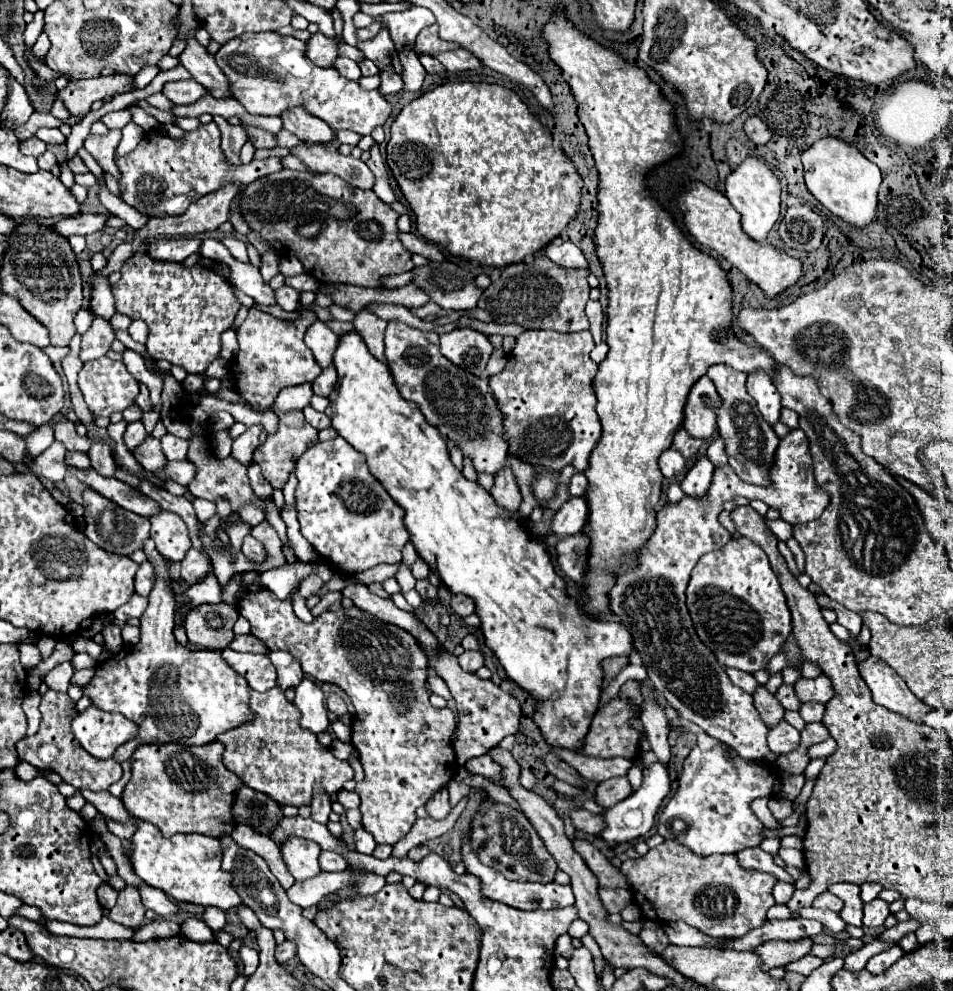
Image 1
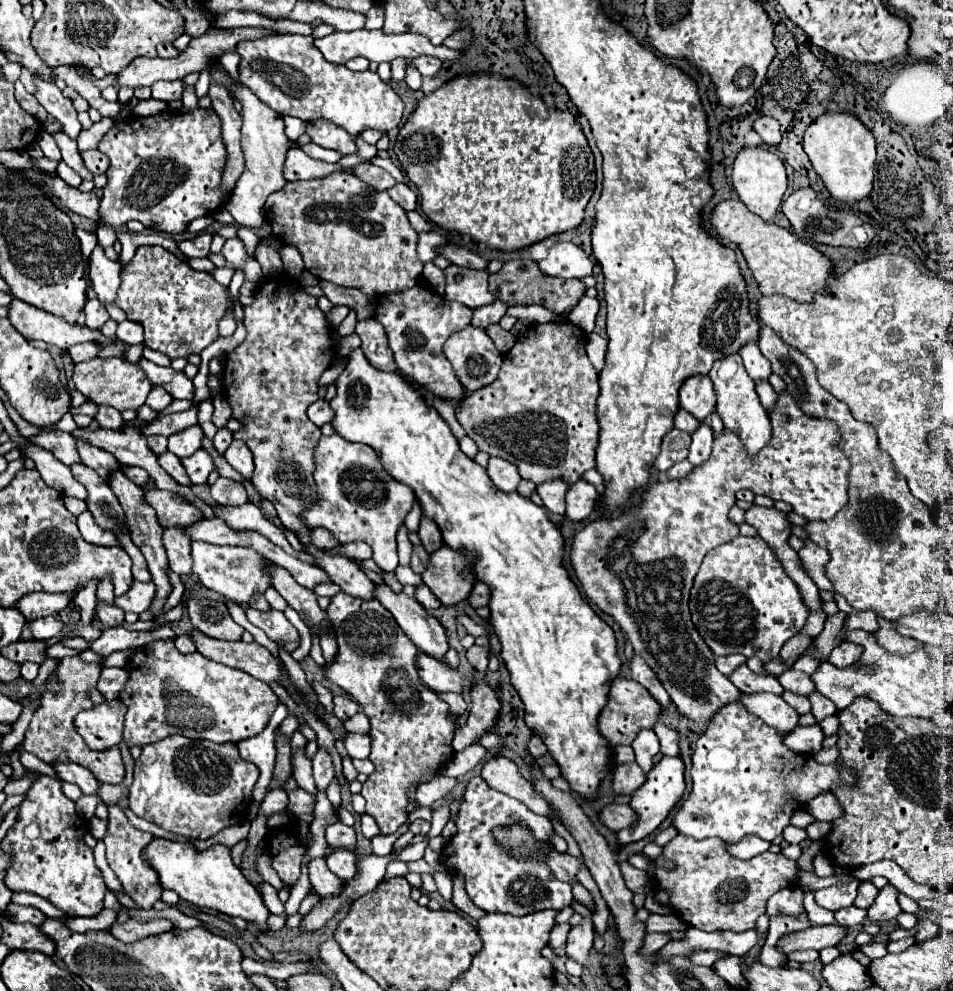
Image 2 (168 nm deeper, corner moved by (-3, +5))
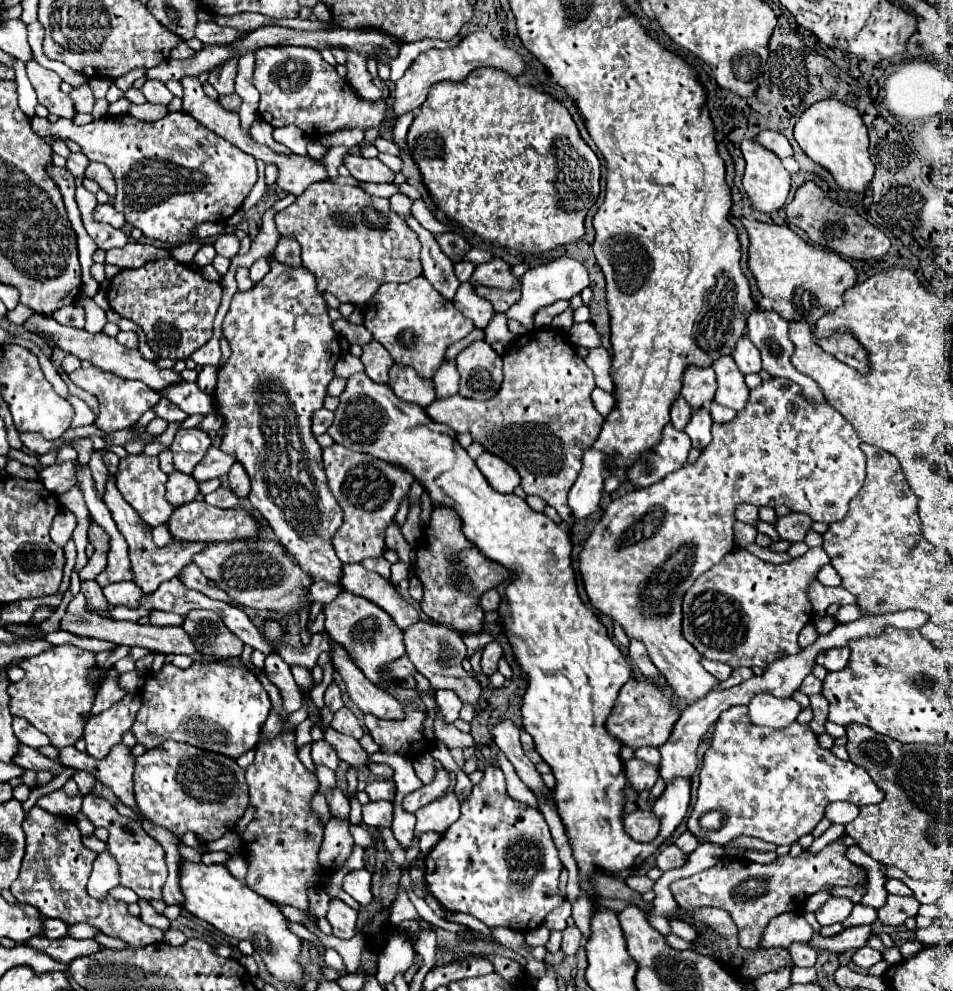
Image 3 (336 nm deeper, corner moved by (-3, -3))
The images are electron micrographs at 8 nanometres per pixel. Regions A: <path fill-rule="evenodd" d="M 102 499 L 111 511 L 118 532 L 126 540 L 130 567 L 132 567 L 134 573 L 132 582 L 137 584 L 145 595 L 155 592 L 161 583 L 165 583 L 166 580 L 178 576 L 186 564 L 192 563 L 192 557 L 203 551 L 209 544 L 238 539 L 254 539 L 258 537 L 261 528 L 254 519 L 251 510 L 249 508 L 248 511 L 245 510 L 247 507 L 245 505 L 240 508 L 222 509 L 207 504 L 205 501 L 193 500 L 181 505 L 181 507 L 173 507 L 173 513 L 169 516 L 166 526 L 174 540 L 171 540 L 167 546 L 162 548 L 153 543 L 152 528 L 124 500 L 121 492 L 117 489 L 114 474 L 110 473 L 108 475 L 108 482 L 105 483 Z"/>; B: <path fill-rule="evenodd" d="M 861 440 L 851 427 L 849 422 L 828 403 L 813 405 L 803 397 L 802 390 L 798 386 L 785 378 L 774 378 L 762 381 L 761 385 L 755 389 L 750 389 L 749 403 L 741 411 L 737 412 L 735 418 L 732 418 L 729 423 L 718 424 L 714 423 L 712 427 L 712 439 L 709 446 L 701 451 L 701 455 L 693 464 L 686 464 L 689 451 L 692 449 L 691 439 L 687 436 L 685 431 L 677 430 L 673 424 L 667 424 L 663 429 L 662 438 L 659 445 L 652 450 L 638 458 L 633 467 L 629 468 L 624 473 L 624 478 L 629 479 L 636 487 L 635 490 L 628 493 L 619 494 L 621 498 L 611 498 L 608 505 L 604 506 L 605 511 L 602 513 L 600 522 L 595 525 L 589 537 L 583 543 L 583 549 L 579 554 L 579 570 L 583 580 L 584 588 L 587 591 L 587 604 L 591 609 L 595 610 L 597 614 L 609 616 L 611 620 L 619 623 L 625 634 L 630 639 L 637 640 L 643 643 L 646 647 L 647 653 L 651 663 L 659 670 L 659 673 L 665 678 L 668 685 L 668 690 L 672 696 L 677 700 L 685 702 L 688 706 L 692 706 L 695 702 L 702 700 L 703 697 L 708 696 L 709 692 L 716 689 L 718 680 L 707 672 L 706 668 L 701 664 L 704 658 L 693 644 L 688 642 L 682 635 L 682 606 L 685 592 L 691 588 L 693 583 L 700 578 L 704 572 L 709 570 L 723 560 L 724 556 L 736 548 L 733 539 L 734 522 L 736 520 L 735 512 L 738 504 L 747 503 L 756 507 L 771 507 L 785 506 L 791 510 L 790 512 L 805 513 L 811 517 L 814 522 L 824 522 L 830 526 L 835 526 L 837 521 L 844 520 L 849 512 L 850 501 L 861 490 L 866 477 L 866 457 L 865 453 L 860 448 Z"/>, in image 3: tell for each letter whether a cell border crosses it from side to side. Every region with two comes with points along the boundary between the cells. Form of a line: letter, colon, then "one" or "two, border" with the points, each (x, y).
A: two, border (174, 539), (186, 542), (206, 542), (208, 544)
B: two, border (686, 464), (651, 485), (636, 489)

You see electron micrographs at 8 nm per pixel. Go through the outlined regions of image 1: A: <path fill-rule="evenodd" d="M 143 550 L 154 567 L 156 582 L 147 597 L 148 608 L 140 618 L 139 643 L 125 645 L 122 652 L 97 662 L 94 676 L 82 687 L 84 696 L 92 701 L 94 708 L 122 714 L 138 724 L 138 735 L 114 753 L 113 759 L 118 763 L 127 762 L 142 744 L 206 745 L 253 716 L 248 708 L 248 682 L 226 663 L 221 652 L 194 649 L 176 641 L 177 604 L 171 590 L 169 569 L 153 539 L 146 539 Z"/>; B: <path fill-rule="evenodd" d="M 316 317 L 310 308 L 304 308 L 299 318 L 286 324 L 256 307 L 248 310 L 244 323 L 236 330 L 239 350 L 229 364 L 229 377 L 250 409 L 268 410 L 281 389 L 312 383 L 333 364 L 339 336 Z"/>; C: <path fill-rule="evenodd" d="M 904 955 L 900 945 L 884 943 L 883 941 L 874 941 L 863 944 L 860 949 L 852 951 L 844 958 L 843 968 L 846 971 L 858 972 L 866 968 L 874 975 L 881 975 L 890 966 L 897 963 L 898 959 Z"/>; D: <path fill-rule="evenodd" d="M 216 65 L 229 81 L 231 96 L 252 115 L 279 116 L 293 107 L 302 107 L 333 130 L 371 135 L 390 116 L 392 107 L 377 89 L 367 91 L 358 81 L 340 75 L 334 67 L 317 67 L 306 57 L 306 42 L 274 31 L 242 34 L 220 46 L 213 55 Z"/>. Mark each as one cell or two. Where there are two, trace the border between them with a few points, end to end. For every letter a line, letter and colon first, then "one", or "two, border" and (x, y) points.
A: one
B: two, border (317, 319), (306, 329), (304, 341), (315, 361), (323, 369)
C: two, border (892, 945), (877, 952), (865, 964), (866, 967)
D: one

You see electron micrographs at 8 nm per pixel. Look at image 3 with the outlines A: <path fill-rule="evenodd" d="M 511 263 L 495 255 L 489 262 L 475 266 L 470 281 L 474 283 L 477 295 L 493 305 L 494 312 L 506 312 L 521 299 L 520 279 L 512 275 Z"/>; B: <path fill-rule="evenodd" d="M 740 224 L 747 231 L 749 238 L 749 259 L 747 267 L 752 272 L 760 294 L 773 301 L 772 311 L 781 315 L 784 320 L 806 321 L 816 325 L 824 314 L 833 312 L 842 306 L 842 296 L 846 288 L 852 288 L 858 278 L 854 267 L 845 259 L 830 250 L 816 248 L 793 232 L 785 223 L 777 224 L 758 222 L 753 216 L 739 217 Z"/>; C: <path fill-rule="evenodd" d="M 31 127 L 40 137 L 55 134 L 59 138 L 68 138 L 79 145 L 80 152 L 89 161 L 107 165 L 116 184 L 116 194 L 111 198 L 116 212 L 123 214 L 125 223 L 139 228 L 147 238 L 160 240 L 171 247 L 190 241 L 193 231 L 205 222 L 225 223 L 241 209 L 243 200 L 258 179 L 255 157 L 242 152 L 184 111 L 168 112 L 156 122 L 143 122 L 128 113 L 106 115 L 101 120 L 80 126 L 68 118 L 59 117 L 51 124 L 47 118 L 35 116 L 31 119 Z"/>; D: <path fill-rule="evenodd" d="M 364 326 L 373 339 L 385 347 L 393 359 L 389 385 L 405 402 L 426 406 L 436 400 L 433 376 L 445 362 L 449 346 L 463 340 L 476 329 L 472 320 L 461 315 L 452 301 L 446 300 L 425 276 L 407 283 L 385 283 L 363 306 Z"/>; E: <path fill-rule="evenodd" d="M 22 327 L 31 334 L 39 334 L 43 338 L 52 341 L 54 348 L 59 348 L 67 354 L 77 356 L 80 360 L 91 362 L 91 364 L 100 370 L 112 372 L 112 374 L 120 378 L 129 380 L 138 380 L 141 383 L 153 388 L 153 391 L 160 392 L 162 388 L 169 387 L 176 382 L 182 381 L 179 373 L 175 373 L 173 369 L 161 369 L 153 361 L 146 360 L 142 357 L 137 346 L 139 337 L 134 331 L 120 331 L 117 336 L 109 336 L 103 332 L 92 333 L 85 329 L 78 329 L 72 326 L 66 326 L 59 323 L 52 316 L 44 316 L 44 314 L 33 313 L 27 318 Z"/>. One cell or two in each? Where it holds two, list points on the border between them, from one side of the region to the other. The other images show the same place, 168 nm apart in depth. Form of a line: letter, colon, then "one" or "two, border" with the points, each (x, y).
A: two, border (474, 283), (502, 289), (512, 289), (519, 286)
B: one
C: one
D: two, border (394, 363), (408, 365), (421, 377), (431, 380)
E: two, border (113, 337), (118, 343), (136, 349)

